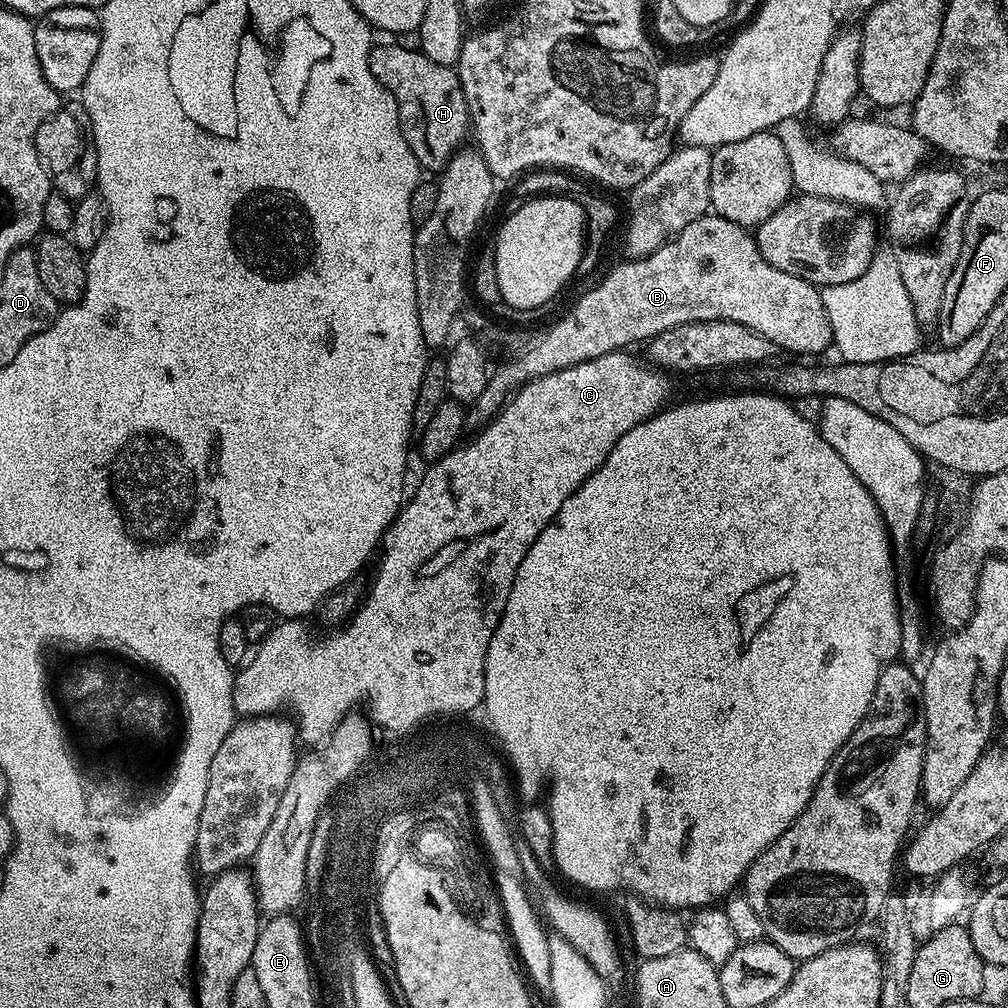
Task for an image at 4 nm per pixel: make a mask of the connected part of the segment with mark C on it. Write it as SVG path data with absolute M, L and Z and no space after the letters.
M617 350L581 364L571 364L568 368L558 370L549 376L529 380L515 393L516 400L515 396L509 399L504 407L481 427L484 429L469 444L461 443L453 452L448 452L442 460L431 461L427 465L428 473L421 478L416 493L413 496L411 493L407 497L406 503L382 537L380 565L377 566L376 577L368 588L368 597L365 600L363 597L359 601L356 611L352 613L347 623L333 627L336 629L326 633L325 636L316 637L300 618L284 618L273 623L272 629L255 645L247 663L235 673L232 682L233 709L244 718L285 712L294 721L299 738L308 736L309 741L316 741L316 736L324 736L324 732L328 732L332 724L349 715L355 709L352 707L362 703L363 700L366 702L367 712L376 712L376 720L384 720L381 729L393 734L408 734L419 720L424 720L427 716L440 716L443 712L472 712L475 708L479 709L484 702L486 650L506 610L514 574L518 574L518 566L522 566L522 558L526 558L534 538L538 538L538 534L546 530L546 526L558 514L562 502L573 496L582 486L582 482L588 480L589 474L602 466L602 462L608 457L618 438L622 438L626 430L638 426L643 420L649 420L669 403L668 380L664 377L667 375L647 359L639 360L638 357L631 356L632 354L628 350Z

